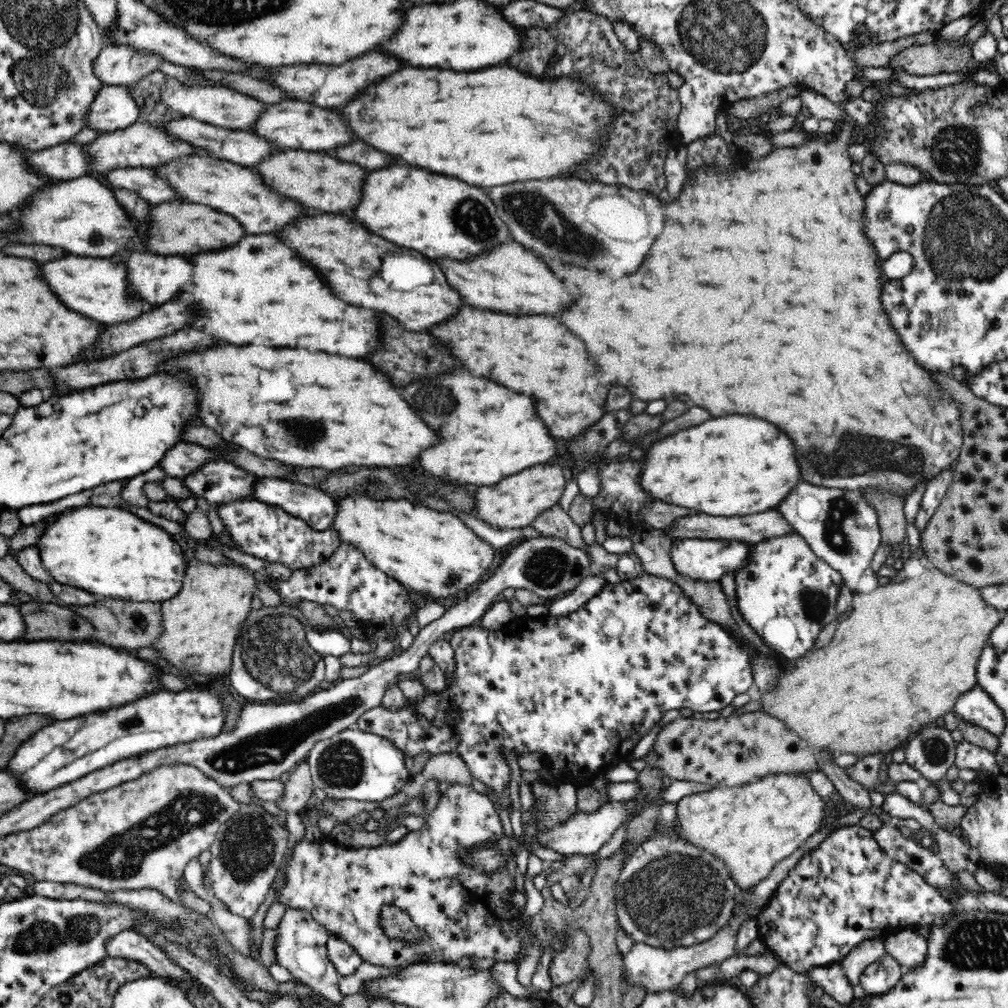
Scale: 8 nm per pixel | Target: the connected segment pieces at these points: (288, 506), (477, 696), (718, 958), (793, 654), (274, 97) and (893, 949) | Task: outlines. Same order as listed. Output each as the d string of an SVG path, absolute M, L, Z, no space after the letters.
M264 476L256 484L254 496L258 502L284 508L292 516L304 520L316 532L332 530L336 524L336 500L322 490L306 486L302 482L284 482Z
M642 572L642 576L636 576L632 580L624 580L624 582L608 582L600 588L600 592L596 596L592 596L582 608L578 608L576 612L562 616L562 618L554 618L554 616L542 616L542 618L512 618L508 624L502 626L502 630L490 630L490 628L460 628L454 630L454 638L452 638L452 648L456 654L456 672L454 672L454 680L446 690L446 692L438 692L438 696L428 696L424 700L424 704L410 704L404 706L398 712L388 712L382 706L372 708L368 712L364 712L356 724L356 728L364 730L364 732L372 732L384 738L390 738L390 742L398 748L398 750L410 750L412 754L418 754L420 750L428 750L432 754L442 752L458 752L466 766L472 772L472 778L482 780L488 786L494 786L498 790L498 794L502 794L504 782L508 782L510 772L504 766L504 762L498 758L496 754L496 746L504 744L506 748L514 750L514 752L540 752L546 760L546 764L550 768L554 768L556 772L562 772L562 784L570 782L584 782L584 780L592 780L596 778L598 768L606 766L606 764L620 764L620 760L616 760L616 756L622 754L624 748L624 756L628 752L632 752L632 748L638 744L638 740L648 734L648 730L662 720L662 716L668 710L680 710L684 714L692 714L692 712L720 712L722 708L730 706L730 702L734 700L736 694L748 692L750 686L754 684L754 662L756 662L756 650L752 650L742 638L738 638L734 632L726 630L724 626L706 620L698 608L698 604L694 604L694 600L690 596L686 596L686 592L672 580L672 578L662 578L662 576L654 576L654 574L646 574Z
M738 908L736 910L736 916L730 920L730 924L726 924L712 940L704 942L704 944L698 944L698 946L686 946L686 948L654 948L654 946L648 946L644 942L636 942L632 946L632 950L624 956L624 972L630 974L630 988L640 984L642 988L646 988L646 992L658 992L658 990L668 990L668 988L674 988L678 986L686 974L690 974L692 970L702 970L710 964L722 964L728 956L734 956L736 954L736 930L738 926L742 924L742 920L746 918L752 918L746 914L744 908Z
M788 534L786 538L772 538L760 544L752 546L752 560L746 568L736 572L736 590L738 590L738 606L746 618L746 622L762 636L762 640L776 650L778 656L784 656L788 662L800 660L802 656L808 656L820 632L826 628L826 624L834 622L838 618L836 604L838 604L838 592L842 592L842 576L834 568L830 568L826 562L816 558L810 550L810 544L800 534Z
M202 72L204 76L210 76L212 80L218 80L218 82L226 82L230 88L246 94L246 96L252 96L256 100L262 100L266 106L276 106L276 104L282 104L284 100L288 100L286 92L282 92L282 88L276 88L274 84L266 84L266 82L260 82L252 76L242 76L242 74L222 74L222 72Z
M918 928L900 930L898 934L882 940L882 950L894 956L906 970L914 970L926 958L928 940L918 932Z

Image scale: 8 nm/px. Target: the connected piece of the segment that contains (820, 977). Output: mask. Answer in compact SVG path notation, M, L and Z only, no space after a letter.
M842 962L828 964L828 966L814 966L804 974L810 980L810 984L814 984L814 988L818 988L818 986L824 988L826 994L832 996L840 1006L846 1006L852 998L856 998L854 990L852 990L854 984L844 974Z

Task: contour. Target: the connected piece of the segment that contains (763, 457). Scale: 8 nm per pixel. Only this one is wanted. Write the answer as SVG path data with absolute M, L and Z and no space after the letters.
M724 416L706 420L656 444L646 458L646 472L642 470L640 480L642 488L660 502L694 508L694 512L708 516L752 516L780 508L782 500L790 496L794 486L806 482L798 466L794 442L790 436L782 436L774 424L756 416Z

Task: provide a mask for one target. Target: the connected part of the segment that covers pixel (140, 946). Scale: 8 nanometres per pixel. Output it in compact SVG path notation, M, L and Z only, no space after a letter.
M122 930L120 934L110 936L106 942L106 954L108 958L128 958L138 960L146 964L148 970L152 970L160 978L176 978L178 982L190 982L192 976L184 968L180 968L176 962L172 962L162 950L158 950L146 936L140 936L132 930Z

